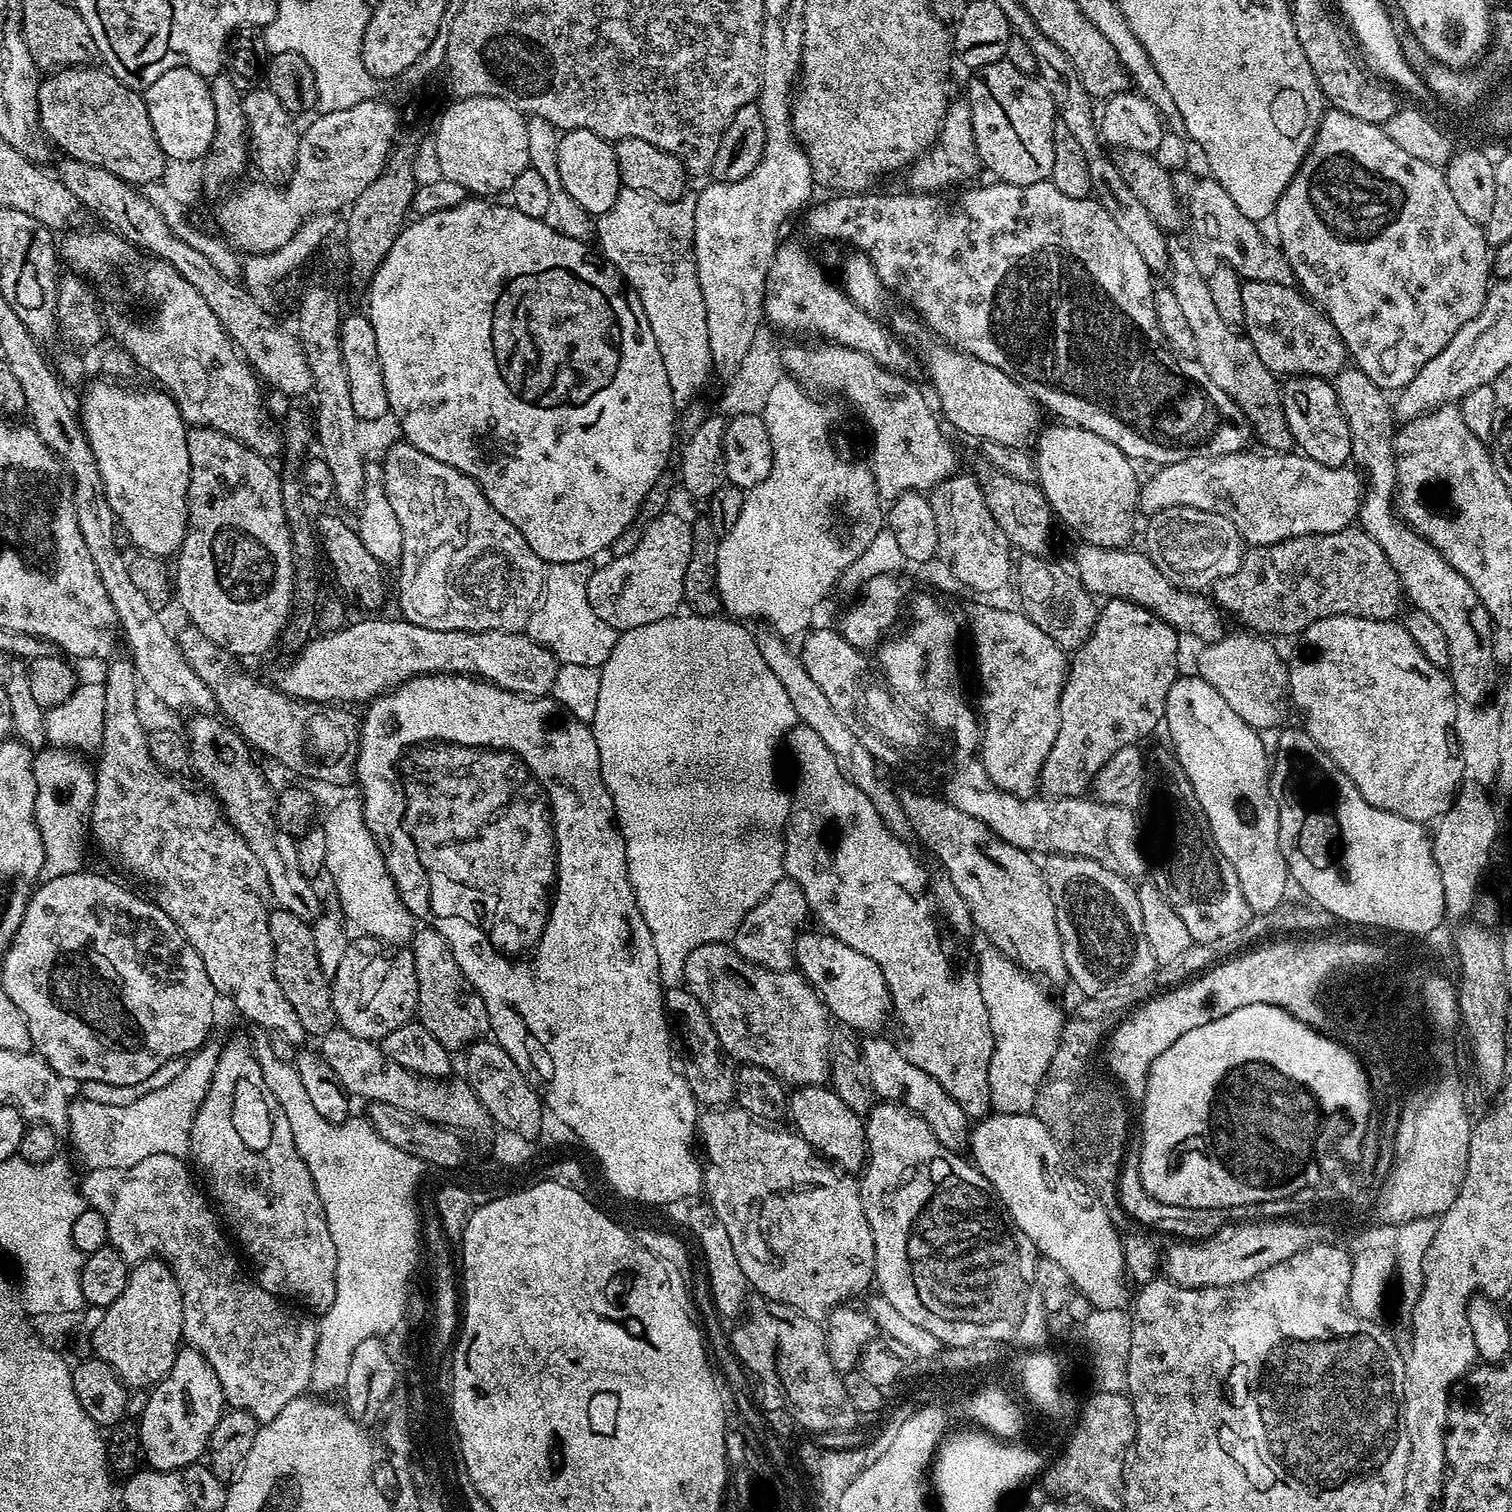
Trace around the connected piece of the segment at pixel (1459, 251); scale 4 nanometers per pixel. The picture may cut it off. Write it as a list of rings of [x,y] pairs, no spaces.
[[[1329,107],[1299,170],[1286,186],[1282,198],[1278,198],[1275,220],[1276,232],[1280,235],[1278,244],[1284,249],[1284,257],[1290,262],[1295,283],[1315,301],[1320,311],[1336,327],[1342,342],[1348,347],[1351,363],[1360,368],[1362,374],[1366,374],[1366,378],[1370,378],[1379,388],[1405,388],[1414,374],[1418,374],[1418,370],[1422,370],[1422,366],[1426,366],[1426,362],[1430,362],[1434,354],[1443,350],[1446,342],[1450,342],[1450,338],[1454,338],[1454,334],[1458,334],[1458,330],[1462,330],[1462,326],[1466,326],[1466,322],[1470,322],[1470,318],[1474,318],[1486,302],[1490,287],[1490,247],[1485,229],[1470,222],[1470,218],[1462,214],[1458,202],[1454,202],[1454,194],[1450,194],[1444,172],[1430,162],[1421,162],[1419,158],[1406,154],[1406,150],[1402,150],[1398,142],[1387,136],[1381,125],[1362,122],[1362,118],[1353,118],[1351,114]]]

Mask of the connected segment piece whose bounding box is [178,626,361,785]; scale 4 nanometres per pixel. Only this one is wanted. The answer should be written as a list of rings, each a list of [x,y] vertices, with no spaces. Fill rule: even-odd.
[[[185,626],[181,632],[178,632],[178,643],[182,650],[182,654],[186,658],[186,662],[194,670],[194,674],[198,674],[198,678],[202,678],[202,682],[206,682],[206,686],[214,694],[214,698],[216,699],[216,708],[219,709],[219,711],[224,711],[224,714],[222,713],[223,719],[227,721],[232,728],[237,730],[257,753],[259,753],[259,751],[265,752],[270,759],[277,760],[282,767],[289,768],[290,771],[297,772],[300,776],[309,776],[312,780],[321,780],[324,784],[349,783],[351,785],[353,783],[356,775],[356,755],[360,749],[361,717],[359,715],[355,716],[354,713],[348,712],[352,710],[349,710],[344,706],[325,706],[323,704],[310,704],[307,700],[293,700],[292,697],[286,696],[282,692],[277,692],[269,683],[265,682],[265,684],[262,684],[258,679],[252,677],[250,673],[243,672],[243,670],[236,665],[239,664],[237,657],[232,656],[226,650],[222,650],[222,646],[218,646],[214,642],[210,642],[210,638],[206,638],[206,634],[202,634],[202,630],[198,630],[197,628]]]

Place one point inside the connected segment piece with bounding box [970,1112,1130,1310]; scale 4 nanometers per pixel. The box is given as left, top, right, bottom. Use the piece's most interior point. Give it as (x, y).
(1063, 1218)

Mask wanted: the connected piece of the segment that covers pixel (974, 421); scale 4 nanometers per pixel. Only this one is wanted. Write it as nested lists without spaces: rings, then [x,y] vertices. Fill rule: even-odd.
[[[932,342],[924,352],[924,368],[928,371],[928,380],[940,399],[939,411],[944,411],[943,419],[953,424],[960,432],[973,436],[977,442],[989,440],[990,442],[1002,442],[1002,446],[1014,446],[1027,449],[1035,441],[1041,431],[1040,415],[1042,409],[1040,403],[1033,398],[1014,378],[1010,378],[998,366],[990,366],[990,362],[982,362],[965,352],[959,352],[957,348],[950,348],[943,342]]]

